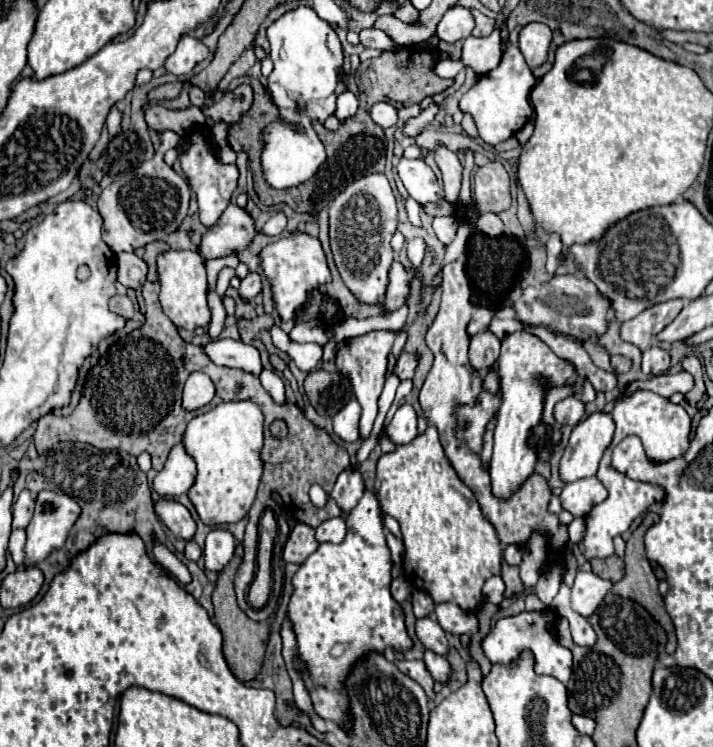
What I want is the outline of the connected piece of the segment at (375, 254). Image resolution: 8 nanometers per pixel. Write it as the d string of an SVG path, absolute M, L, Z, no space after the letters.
M368 174L340 192L328 210L330 246L334 262L344 284L364 304L378 304L388 284L388 266L392 264L390 238L398 226L398 206L384 174Z

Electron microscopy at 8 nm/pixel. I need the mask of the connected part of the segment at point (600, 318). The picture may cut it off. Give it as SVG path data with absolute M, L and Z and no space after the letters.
M554 276L550 282L540 284L540 288L528 286L522 290L520 298L514 300L514 310L522 324L526 326L546 326L576 340L588 340L600 336L606 330L608 302L600 298L600 292L592 282L578 276Z

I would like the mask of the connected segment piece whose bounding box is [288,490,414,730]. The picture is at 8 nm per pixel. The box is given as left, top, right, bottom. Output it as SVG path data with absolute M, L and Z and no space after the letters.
M364 492L358 506L348 514L346 524L348 534L344 542L320 544L318 550L300 564L292 578L294 592L288 604L288 618L316 714L324 720L332 720L338 728L350 730L354 718L350 714L346 680L356 662L372 652L384 654L386 648L406 652L414 644L404 626L404 612L390 594L392 560L374 492Z

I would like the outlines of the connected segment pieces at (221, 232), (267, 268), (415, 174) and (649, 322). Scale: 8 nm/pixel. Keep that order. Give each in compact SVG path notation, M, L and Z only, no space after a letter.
M230 202L216 226L208 228L198 250L204 260L238 254L252 244L254 236L256 228L250 212L246 208L236 206L236 202Z
M304 232L288 236L288 238L280 238L272 244L268 244L262 250L262 266L264 266L264 274L272 282L276 308L278 308L278 314L282 320L294 320L306 300L308 290L316 288L318 284L330 282L330 270L328 270L326 256L322 252L318 238L312 238Z
M400 158L396 172L398 172L406 192L418 204L442 200L442 188L438 184L432 168L422 158L416 158L416 160Z
M676 298L676 300L668 300L662 304L656 304L644 312L640 312L636 318L624 322L620 326L620 336L622 340L638 346L642 352L646 352L656 340L654 336L658 336L684 308L684 300Z

